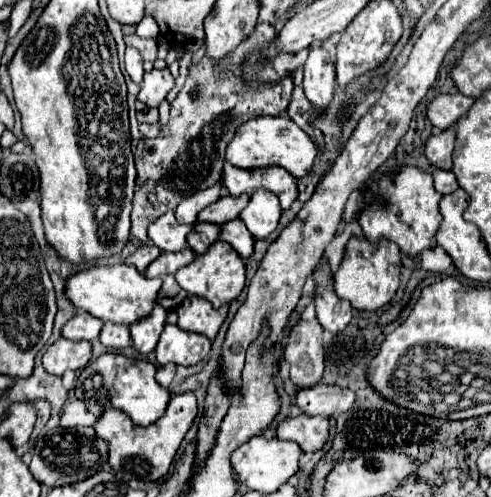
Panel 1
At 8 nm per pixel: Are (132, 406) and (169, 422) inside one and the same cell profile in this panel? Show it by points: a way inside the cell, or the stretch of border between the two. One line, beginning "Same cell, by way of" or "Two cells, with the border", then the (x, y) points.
Two cells, with the border (96, 417), (99, 417), (105, 408), (113, 407), (127, 414), (133, 421), (133, 424), (144, 427), (150, 426), (163, 416), (172, 395)

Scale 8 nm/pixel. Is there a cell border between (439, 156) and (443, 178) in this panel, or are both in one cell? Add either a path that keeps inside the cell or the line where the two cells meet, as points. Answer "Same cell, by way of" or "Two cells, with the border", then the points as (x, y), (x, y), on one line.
Two cells, with the border (432, 168), (437, 167), (443, 170), (452, 171)

